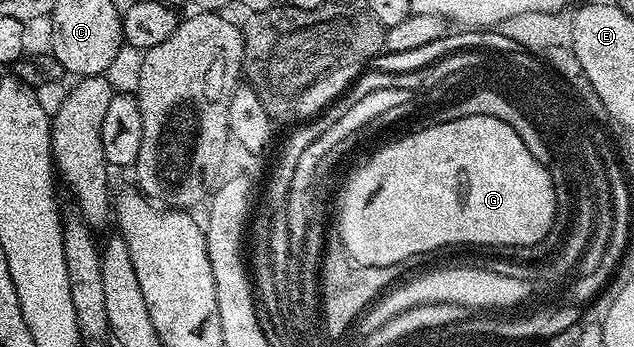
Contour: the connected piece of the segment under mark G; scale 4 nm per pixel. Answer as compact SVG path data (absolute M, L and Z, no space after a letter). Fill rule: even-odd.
M473 115L453 119L449 123L434 125L428 129L415 129L409 132L408 137L400 141L391 141L384 149L379 149L370 154L370 164L363 169L358 176L348 176L347 186L341 193L343 200L343 225L337 234L345 243L345 251L358 265L372 265L373 267L385 267L386 265L403 265L410 257L419 257L422 253L431 253L434 249L443 249L446 245L538 245L546 242L551 228L555 225L555 209L557 209L554 195L553 179L549 171L537 161L536 153L529 151L525 143L521 143L521 135L509 127L509 123L501 123L499 117L489 115Z

